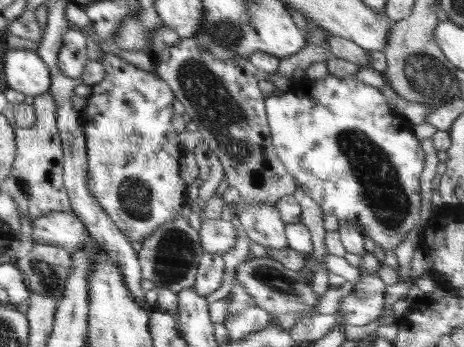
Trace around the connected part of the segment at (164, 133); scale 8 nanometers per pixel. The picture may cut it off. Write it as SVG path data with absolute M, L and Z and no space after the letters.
M103 53L104 79L93 85L87 107L80 113L86 137L88 190L116 227L132 242L144 241L161 225L181 215L189 187L180 177L180 157L185 153L171 122L174 116L171 87L156 71L142 70L122 58Z

